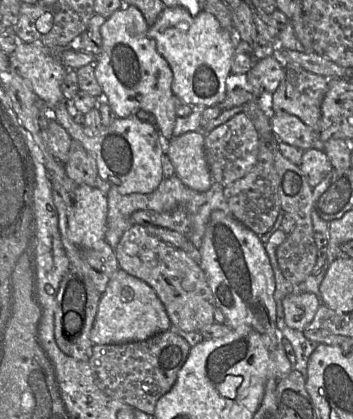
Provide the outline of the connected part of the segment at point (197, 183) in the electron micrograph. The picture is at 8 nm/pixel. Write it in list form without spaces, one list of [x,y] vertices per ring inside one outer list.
[[[190,131],[170,139],[166,146],[175,174],[193,190],[207,191],[213,178],[204,154],[203,131]]]

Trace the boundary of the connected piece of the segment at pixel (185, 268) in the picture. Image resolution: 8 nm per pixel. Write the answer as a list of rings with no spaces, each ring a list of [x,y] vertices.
[[[132,224],[115,248],[119,268],[145,281],[163,303],[172,326],[186,332],[199,332],[213,324],[216,303],[204,271],[183,249],[176,248],[154,235],[145,227]]]

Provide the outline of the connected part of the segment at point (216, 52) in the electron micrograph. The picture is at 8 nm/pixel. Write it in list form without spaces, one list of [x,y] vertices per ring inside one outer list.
[[[165,7],[156,22],[149,27],[147,37],[154,40],[158,53],[172,69],[171,88],[175,96],[191,106],[208,107],[222,102],[227,91],[226,78],[231,73],[235,37],[230,30],[221,26],[213,14],[203,9],[196,16],[191,16],[184,7]]]

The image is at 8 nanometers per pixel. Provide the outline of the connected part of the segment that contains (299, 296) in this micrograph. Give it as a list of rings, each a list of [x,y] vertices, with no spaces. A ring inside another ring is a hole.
[[[291,293],[283,299],[283,309],[286,324],[299,331],[313,320],[321,300],[313,293]]]

